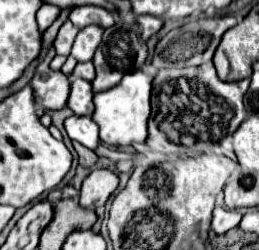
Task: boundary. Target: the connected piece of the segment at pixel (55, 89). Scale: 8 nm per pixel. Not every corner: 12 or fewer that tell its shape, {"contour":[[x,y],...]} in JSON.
{"contour":[[53,46],[30,82],[46,110],[66,106],[70,80],[52,70]]}

